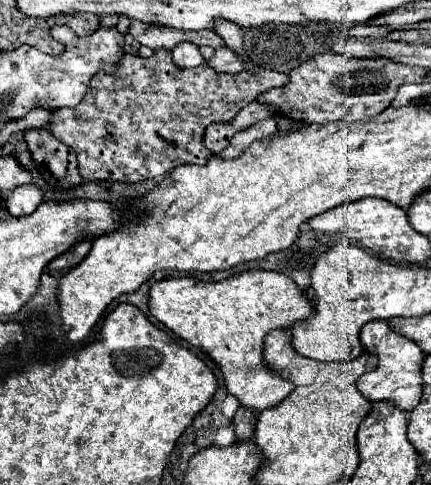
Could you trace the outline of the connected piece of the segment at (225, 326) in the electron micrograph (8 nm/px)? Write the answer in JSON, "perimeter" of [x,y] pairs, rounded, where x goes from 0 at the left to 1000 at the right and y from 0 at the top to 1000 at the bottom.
{"perimeter":[[[580,555],[580,559],[548,563],[529,571],[524,579],[506,579],[506,584],[473,584],[445,571],[371,575],[348,592],[348,645],[381,674],[404,682],[418,699],[436,703],[450,715],[473,720],[510,753],[524,781],[524,802],[534,814],[552,819],[561,835],[608,847],[608,843],[645,835],[677,806],[677,790],[659,786],[645,769],[631,769],[631,761],[617,753],[608,736],[613,695],[636,678],[664,678],[682,670],[687,662],[719,654],[729,645],[729,633],[705,608],[705,600],[696,600],[691,588],[673,571],[654,563],[636,563],[636,559]]]}

